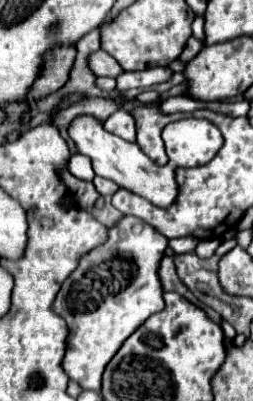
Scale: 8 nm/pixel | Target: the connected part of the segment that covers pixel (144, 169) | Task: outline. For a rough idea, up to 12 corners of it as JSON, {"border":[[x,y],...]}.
{"border":[[98,119],[68,129],[96,175],[160,209],[176,201],[174,169]]}

